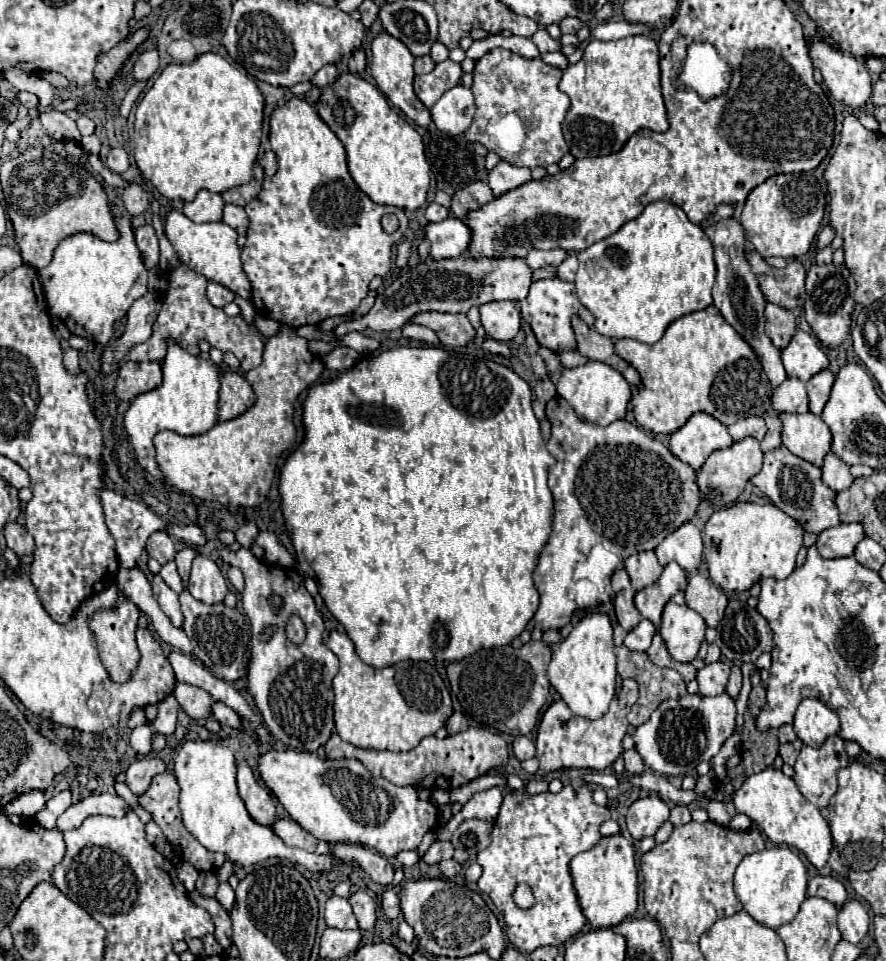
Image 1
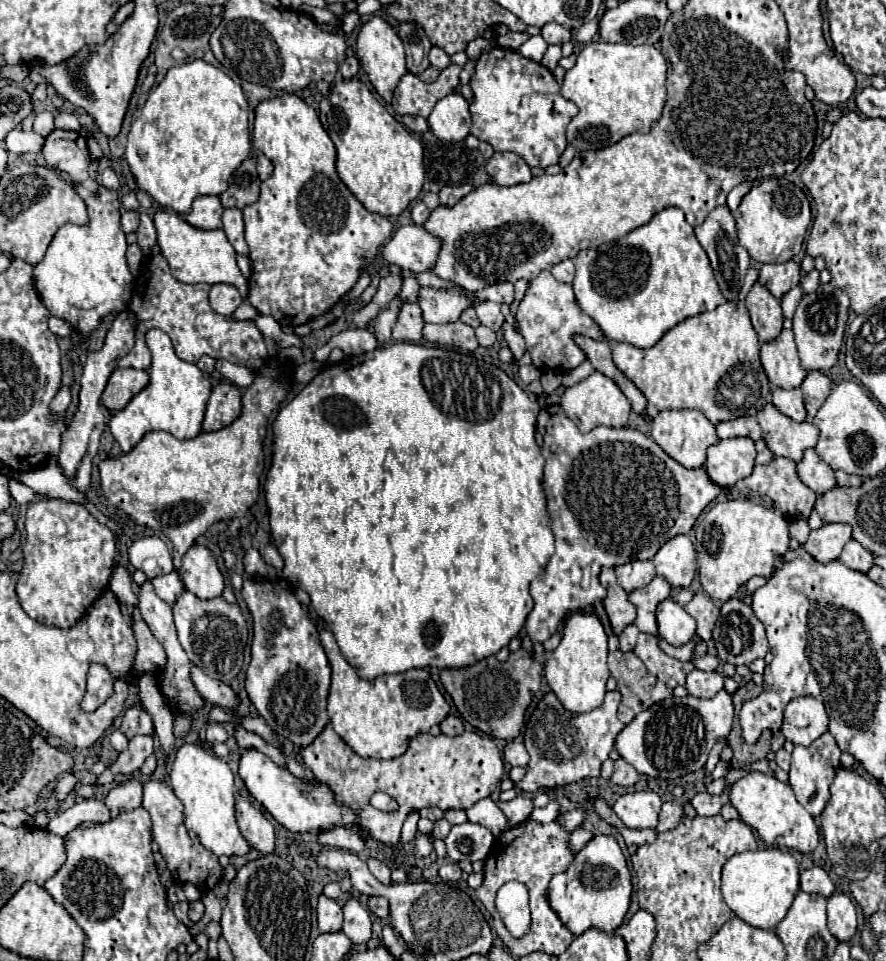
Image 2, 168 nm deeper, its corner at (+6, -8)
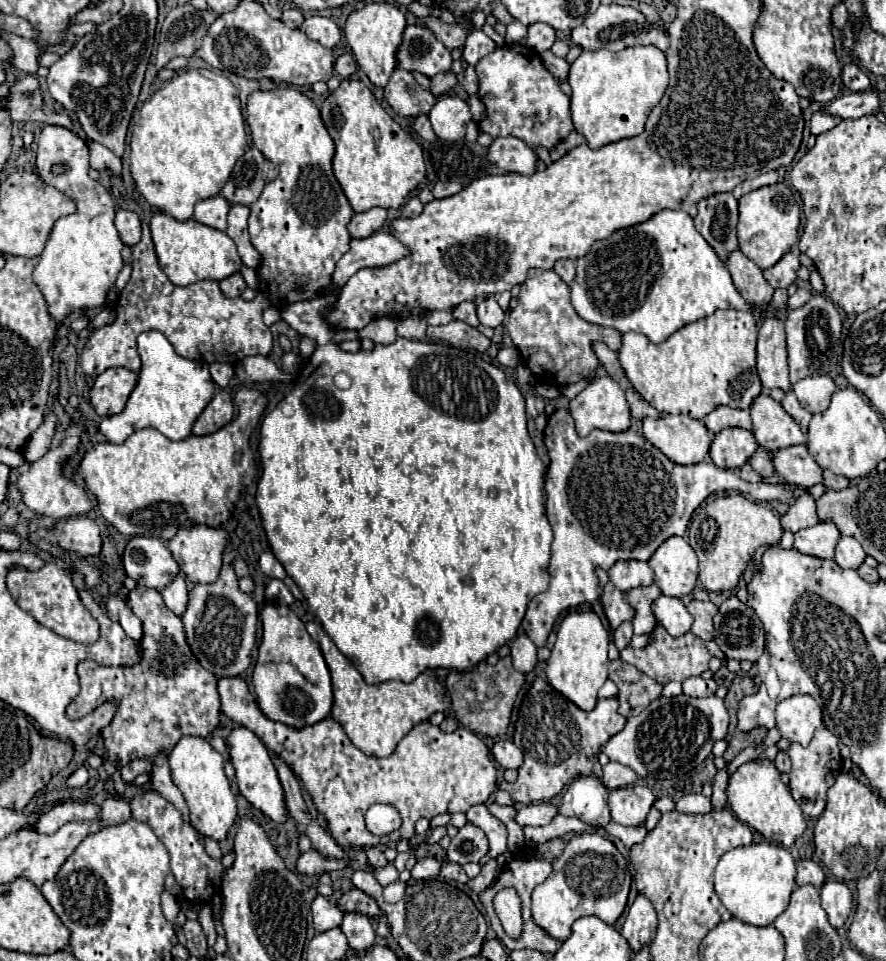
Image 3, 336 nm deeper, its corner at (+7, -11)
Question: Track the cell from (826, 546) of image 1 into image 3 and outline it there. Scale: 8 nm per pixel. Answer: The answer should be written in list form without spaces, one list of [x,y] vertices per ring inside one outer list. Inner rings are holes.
[[[819,522],[815,526],[809,526],[809,528],[795,532],[793,548],[803,552],[803,554],[809,554],[809,556],[833,558],[835,544],[837,544],[839,538],[841,538],[841,534],[835,528],[835,524]]]

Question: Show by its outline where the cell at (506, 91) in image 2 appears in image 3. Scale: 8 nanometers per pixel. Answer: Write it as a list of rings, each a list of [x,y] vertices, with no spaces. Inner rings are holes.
[[[505,44],[499,46],[495,52],[485,56],[477,64],[477,76],[479,76],[479,98],[487,108],[487,116],[479,122],[481,132],[491,134],[493,138],[497,136],[517,136],[525,140],[531,148],[537,144],[545,148],[553,148],[567,132],[573,130],[571,122],[571,112],[569,112],[569,98],[561,92],[559,82],[549,74],[549,70],[543,66],[539,52],[533,48],[527,48],[523,44]]]

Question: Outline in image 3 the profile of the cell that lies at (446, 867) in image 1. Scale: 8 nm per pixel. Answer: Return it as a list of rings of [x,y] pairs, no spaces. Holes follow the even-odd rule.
[[[445,862],[443,868],[441,868],[441,876],[445,880],[457,880],[457,882],[467,882],[469,880],[465,870],[459,864],[455,864],[455,862]]]

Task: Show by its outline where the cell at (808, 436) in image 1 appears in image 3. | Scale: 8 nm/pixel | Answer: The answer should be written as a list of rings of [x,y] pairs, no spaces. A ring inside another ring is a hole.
[[[759,394],[751,404],[751,422],[753,434],[759,446],[769,452],[787,448],[793,444],[805,444],[807,438],[795,420],[783,410],[783,406],[773,400],[769,394]]]

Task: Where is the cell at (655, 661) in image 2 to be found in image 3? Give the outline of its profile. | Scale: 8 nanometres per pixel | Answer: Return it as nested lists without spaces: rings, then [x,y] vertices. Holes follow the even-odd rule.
[[[657,626],[651,634],[651,642],[645,648],[625,648],[621,652],[621,660],[633,664],[635,668],[639,668],[641,672],[645,672],[649,678],[653,678],[655,682],[659,682],[661,686],[665,686],[671,680],[683,682],[689,676],[699,676],[705,670],[709,670],[709,652],[703,644],[703,640],[699,640],[693,632],[687,632],[679,638],[671,636],[663,626]]]

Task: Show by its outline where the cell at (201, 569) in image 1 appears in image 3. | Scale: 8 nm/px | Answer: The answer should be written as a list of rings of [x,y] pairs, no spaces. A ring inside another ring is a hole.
[[[189,524],[189,526],[179,526],[177,534],[167,542],[171,554],[175,556],[177,564],[181,566],[181,572],[191,580],[191,582],[203,582],[209,584],[211,580],[217,580],[219,570],[221,570],[221,556],[225,546],[231,540],[231,532],[225,528],[213,528],[205,524]]]

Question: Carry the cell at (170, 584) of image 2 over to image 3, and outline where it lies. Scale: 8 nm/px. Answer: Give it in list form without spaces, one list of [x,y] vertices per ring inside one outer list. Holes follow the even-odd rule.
[[[183,574],[177,576],[163,592],[161,592],[165,604],[169,610],[173,610],[177,616],[183,616],[183,612],[187,610],[189,604],[189,592],[187,592],[187,584]]]

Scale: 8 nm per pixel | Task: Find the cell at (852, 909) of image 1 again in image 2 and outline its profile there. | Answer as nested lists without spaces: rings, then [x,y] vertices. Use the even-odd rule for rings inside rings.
[[[834,893],[828,899],[828,929],[838,941],[850,941],[858,929],[856,907],[844,893]]]

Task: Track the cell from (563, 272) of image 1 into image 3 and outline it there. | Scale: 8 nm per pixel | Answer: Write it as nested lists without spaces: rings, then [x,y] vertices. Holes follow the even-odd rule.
[[[559,260],[553,270],[561,276],[561,280],[565,284],[571,284],[573,278],[575,278],[575,262],[573,260]]]

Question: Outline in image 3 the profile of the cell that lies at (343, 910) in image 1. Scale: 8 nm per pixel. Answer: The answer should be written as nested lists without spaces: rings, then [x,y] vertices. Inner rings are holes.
[[[317,896],[311,902],[311,914],[313,914],[313,926],[317,932],[337,928],[341,924],[341,918],[343,918],[339,908],[335,904],[331,904],[325,896]]]

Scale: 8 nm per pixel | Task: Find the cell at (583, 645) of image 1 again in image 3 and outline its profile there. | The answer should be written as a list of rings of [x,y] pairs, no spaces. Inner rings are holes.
[[[593,610],[587,612],[571,612],[563,618],[557,642],[551,650],[547,660],[547,680],[549,684],[575,702],[581,710],[593,710],[597,704],[597,692],[607,680],[607,646],[609,646],[609,632],[601,624],[599,616]]]

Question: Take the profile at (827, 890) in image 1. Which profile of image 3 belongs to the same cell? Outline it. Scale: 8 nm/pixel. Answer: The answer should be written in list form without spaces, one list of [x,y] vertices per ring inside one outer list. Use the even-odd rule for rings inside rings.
[[[801,858],[801,860],[797,860],[795,882],[799,886],[813,884],[815,888],[821,888],[825,884],[825,872],[823,872],[823,868],[817,862],[813,862],[809,858]]]

